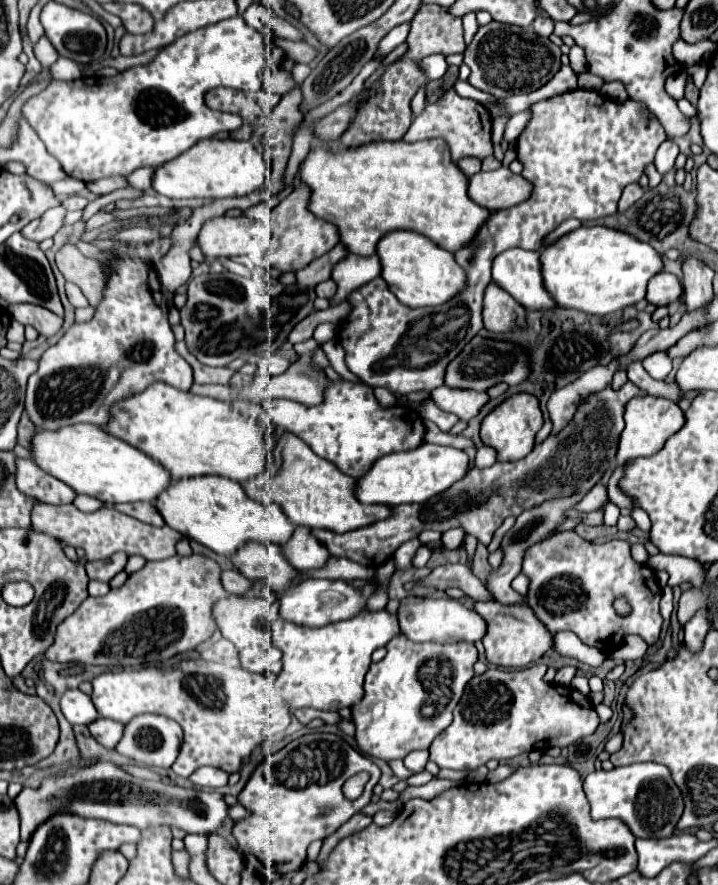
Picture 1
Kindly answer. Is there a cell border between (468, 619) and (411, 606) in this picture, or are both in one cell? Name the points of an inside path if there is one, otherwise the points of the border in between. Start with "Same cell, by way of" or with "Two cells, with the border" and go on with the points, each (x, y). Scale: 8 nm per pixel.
Same cell, by way of (439, 622)

